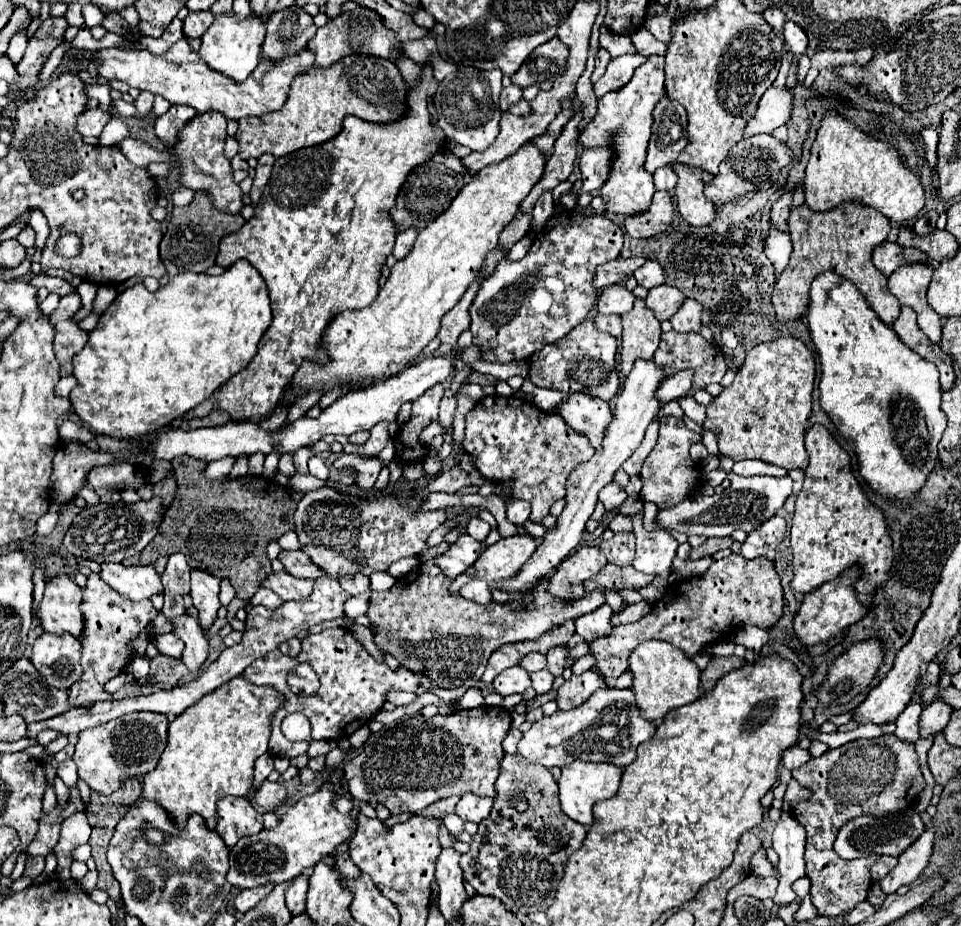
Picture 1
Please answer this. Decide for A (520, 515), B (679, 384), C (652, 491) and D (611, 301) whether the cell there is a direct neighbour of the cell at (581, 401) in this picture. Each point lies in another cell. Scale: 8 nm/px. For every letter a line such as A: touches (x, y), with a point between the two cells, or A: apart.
A: apart
B: apart
C: apart
D: apart

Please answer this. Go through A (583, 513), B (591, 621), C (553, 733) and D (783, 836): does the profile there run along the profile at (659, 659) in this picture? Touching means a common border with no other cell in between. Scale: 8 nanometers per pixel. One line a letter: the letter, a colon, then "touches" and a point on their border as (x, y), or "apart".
A: apart
B: apart
C: touches (639, 710)
D: apart

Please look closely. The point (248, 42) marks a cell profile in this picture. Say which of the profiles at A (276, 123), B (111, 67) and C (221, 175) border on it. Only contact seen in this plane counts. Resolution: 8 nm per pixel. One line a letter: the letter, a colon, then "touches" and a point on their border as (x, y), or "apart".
A: apart
B: touches (224, 74)
C: apart

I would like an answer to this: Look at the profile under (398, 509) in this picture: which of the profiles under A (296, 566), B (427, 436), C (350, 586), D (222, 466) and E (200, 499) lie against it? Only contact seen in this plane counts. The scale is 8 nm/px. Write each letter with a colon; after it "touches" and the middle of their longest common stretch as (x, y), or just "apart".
A: touches (314, 562)
B: apart
C: touches (354, 573)
D: apart
E: touches (295, 510)

